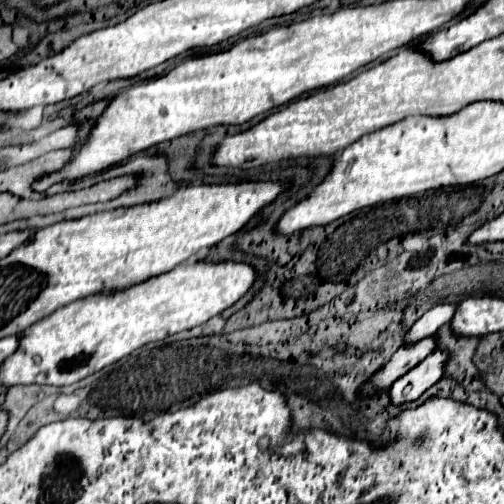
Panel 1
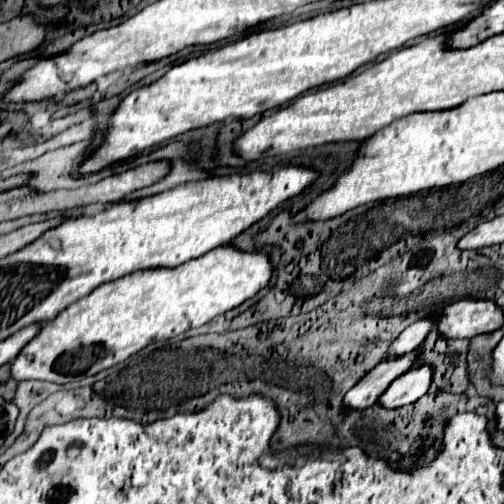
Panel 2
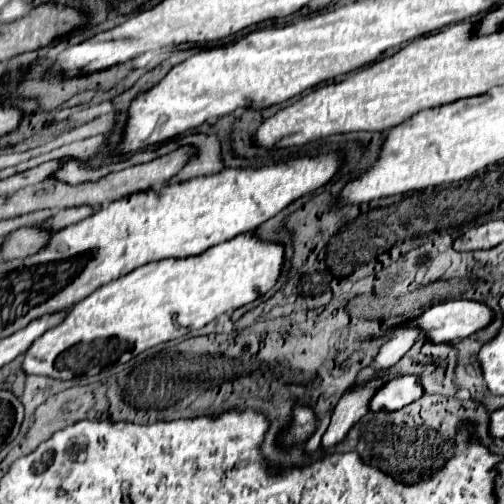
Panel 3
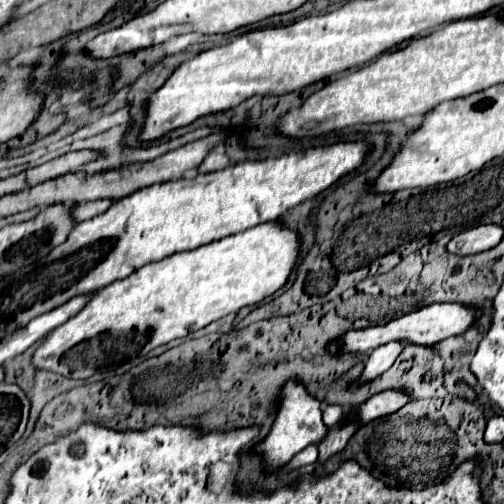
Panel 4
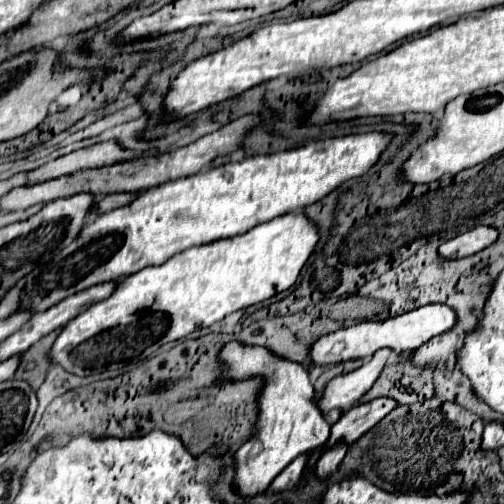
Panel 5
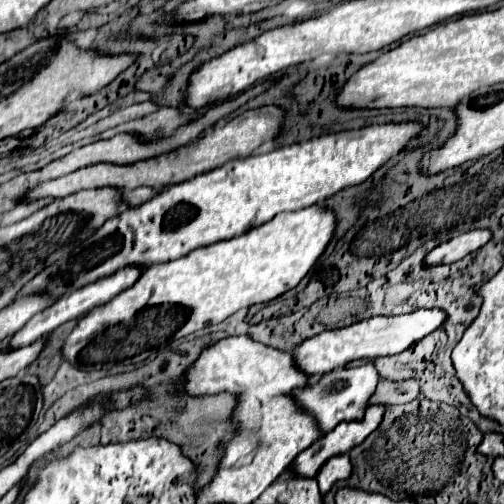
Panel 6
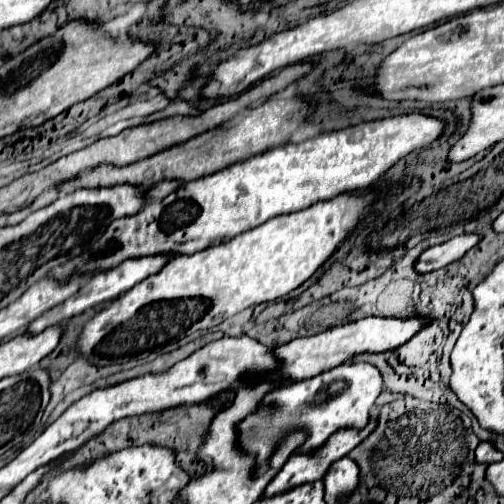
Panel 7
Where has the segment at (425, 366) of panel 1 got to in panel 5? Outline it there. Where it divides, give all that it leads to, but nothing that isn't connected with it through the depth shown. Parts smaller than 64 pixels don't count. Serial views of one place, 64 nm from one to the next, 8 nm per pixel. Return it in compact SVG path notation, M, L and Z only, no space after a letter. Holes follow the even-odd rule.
M380 396L376 400L370 400L366 404L352 406L330 430L330 440L324 446L332 446L338 440L344 440L346 444L352 444L358 440L364 432L368 432L376 422L380 422L388 412L392 412L392 406L398 406L394 398Z

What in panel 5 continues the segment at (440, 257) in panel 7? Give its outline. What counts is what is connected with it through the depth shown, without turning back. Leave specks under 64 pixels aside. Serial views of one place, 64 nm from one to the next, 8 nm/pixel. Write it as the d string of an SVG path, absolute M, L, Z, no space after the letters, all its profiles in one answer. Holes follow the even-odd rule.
M476 226L448 242L444 242L440 246L440 256L444 258L464 258L464 256L472 256L484 248L488 248L490 244L494 244L498 240L498 230L492 226Z

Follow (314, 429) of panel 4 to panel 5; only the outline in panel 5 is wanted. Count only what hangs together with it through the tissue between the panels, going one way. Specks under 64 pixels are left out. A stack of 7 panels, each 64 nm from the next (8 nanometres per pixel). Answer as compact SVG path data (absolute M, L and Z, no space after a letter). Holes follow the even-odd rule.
M230 342L222 352L220 360L228 364L228 376L232 380L244 380L256 374L262 374L268 378L268 384L258 396L260 414L256 424L256 436L242 444L242 448L236 452L236 490L240 496L256 496L258 492L264 492L276 474L282 472L286 464L290 464L298 454L320 448L330 434L330 424L326 422L324 414L320 412L314 396L314 388L308 380L308 372L294 362L280 360L276 354L272 354L266 348L252 348Z

